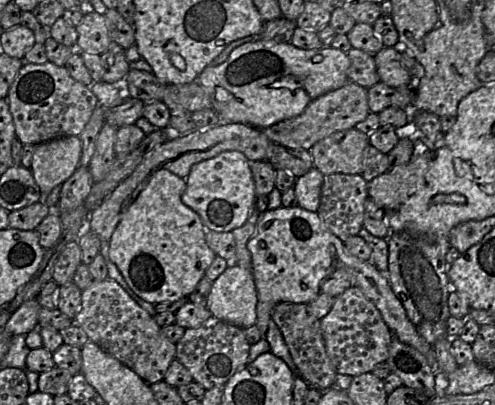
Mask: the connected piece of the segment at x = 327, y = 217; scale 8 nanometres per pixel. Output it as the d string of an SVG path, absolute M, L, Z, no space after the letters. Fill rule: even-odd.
M332 173L324 175L317 213L325 226L345 242L350 236L358 235L363 228L367 198L367 181L361 174Z

